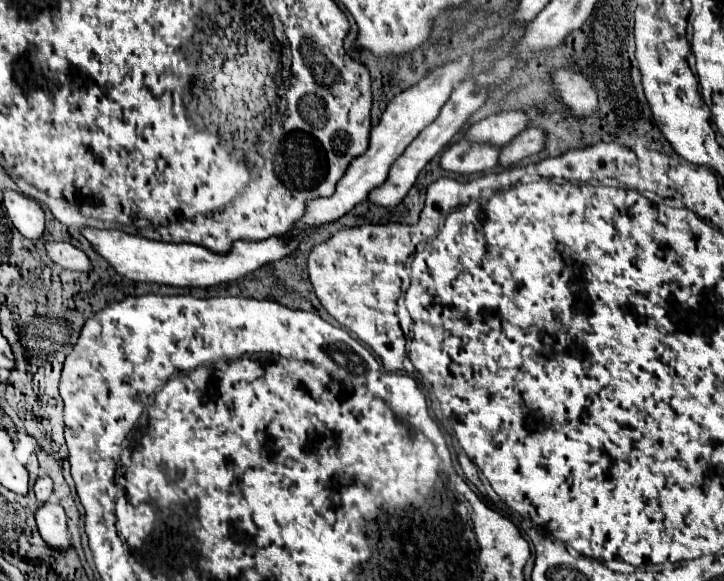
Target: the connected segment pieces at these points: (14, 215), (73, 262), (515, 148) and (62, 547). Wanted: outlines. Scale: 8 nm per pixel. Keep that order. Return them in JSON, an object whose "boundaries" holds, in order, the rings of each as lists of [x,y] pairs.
{"boundaries":[[[[4,190],[4,206],[14,228],[30,240],[38,240],[44,232],[44,212],[40,204],[16,190]]],[[[46,242],[44,246],[46,246],[48,258],[54,264],[58,264],[66,270],[78,270],[78,272],[90,270],[88,256],[82,250],[78,250],[76,246],[68,244],[68,242]]],[[[526,128],[516,138],[512,138],[506,146],[500,148],[498,164],[502,168],[508,168],[508,166],[520,162],[522,158],[538,154],[544,148],[544,142],[546,142],[546,134],[542,130]]],[[[46,502],[36,510],[36,522],[38,522],[38,532],[46,546],[58,554],[64,554],[72,548],[72,540],[68,536],[68,526],[66,526],[66,514],[60,504]]]]}

